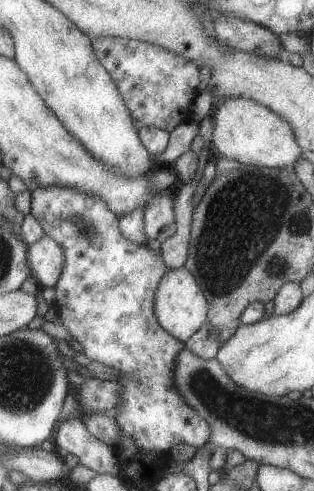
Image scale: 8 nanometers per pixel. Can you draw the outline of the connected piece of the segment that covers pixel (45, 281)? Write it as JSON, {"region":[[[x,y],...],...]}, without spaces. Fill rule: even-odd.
{"region":[[[44,235],[28,246],[28,261],[31,276],[36,279],[38,287],[53,288],[60,279],[65,255],[62,247],[52,237]]]}

